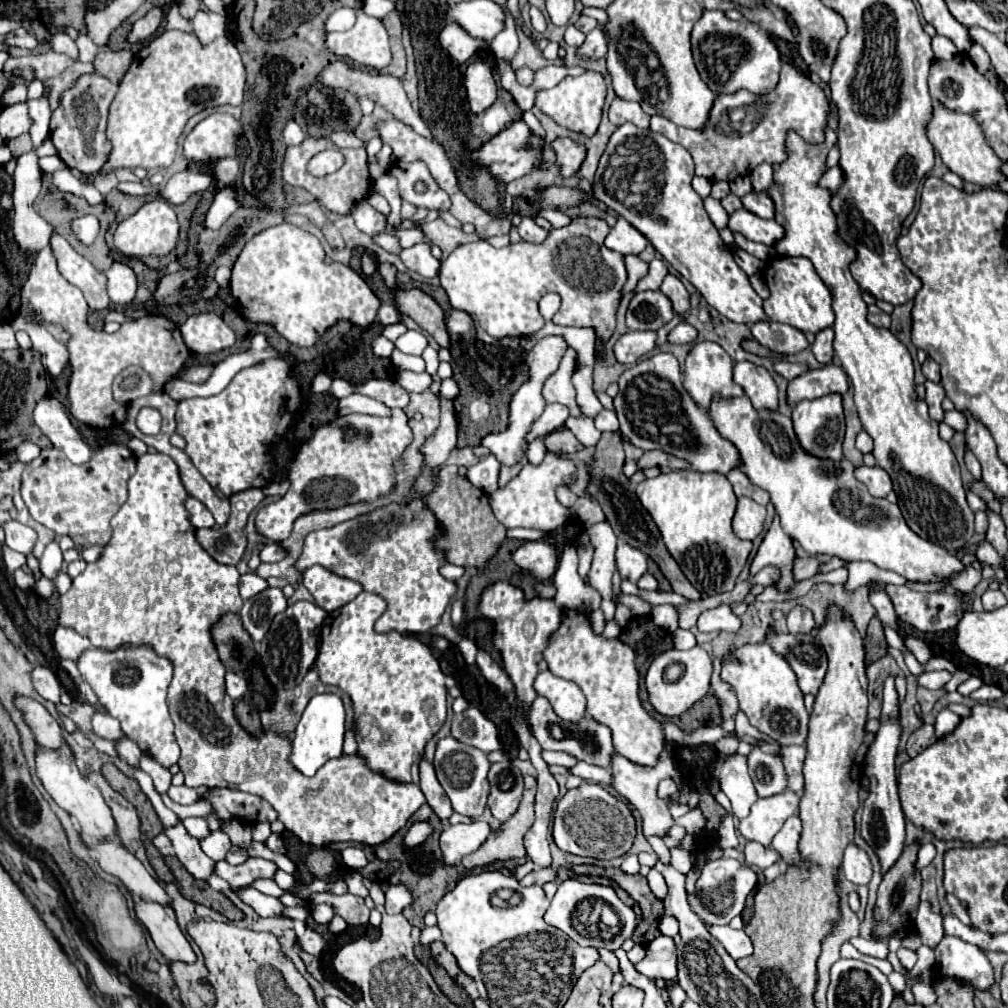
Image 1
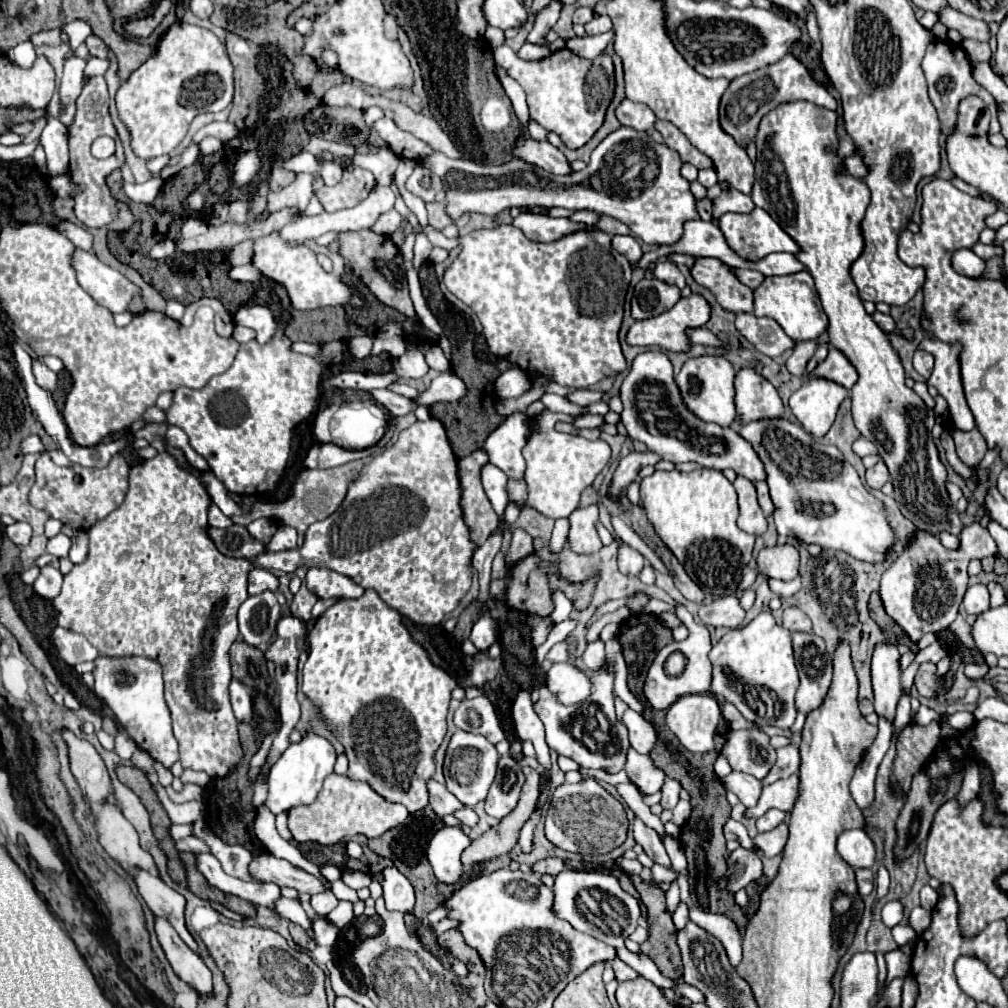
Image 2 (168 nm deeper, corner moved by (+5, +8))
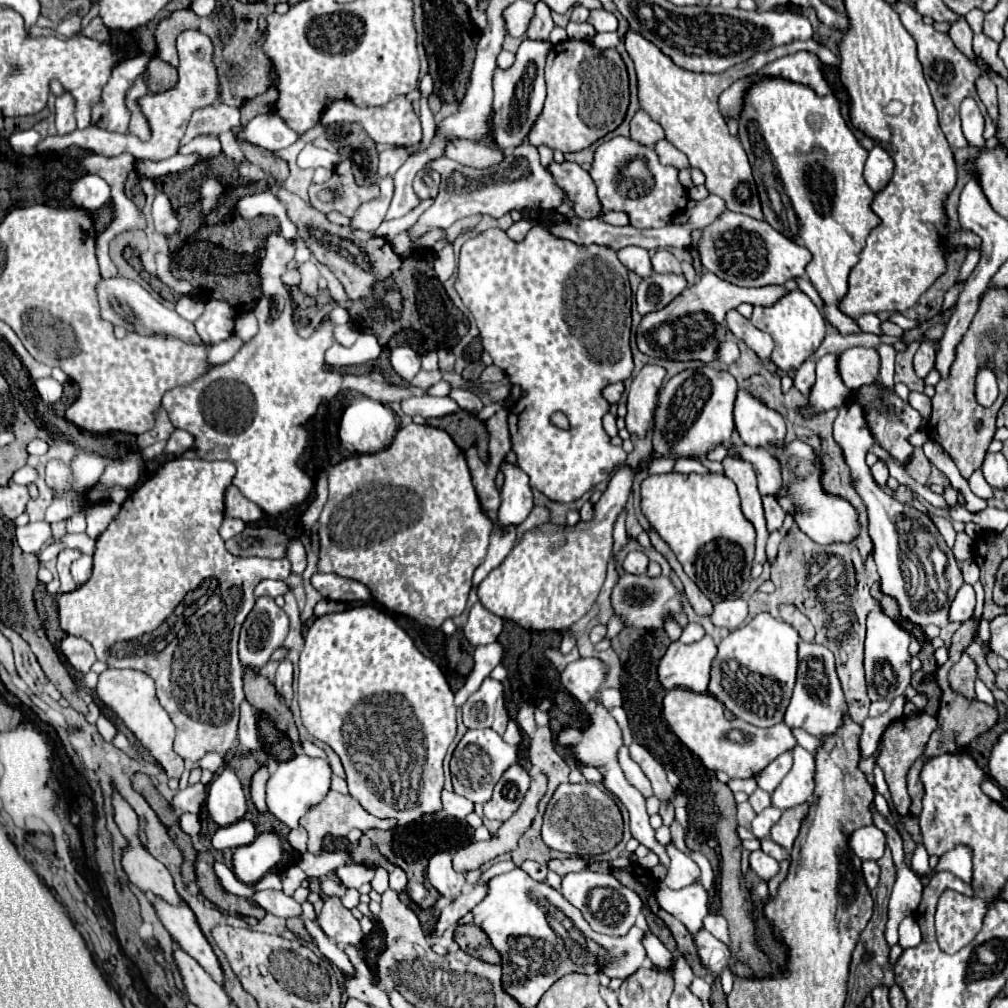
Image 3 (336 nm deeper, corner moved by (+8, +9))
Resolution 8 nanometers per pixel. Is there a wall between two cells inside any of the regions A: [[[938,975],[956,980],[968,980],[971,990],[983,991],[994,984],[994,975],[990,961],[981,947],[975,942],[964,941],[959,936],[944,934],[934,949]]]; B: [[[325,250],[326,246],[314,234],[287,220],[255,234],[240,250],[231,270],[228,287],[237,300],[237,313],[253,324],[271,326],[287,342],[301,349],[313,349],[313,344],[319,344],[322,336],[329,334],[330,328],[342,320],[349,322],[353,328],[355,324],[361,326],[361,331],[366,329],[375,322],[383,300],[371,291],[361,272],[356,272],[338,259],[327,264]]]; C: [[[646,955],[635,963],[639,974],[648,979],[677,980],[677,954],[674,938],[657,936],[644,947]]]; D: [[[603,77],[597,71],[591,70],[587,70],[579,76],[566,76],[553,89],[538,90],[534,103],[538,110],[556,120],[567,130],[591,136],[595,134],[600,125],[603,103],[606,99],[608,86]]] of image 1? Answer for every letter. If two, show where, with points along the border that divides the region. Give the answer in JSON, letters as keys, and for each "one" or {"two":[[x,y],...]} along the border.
{"A":"one","B":"one","C":"one","D":"one"}

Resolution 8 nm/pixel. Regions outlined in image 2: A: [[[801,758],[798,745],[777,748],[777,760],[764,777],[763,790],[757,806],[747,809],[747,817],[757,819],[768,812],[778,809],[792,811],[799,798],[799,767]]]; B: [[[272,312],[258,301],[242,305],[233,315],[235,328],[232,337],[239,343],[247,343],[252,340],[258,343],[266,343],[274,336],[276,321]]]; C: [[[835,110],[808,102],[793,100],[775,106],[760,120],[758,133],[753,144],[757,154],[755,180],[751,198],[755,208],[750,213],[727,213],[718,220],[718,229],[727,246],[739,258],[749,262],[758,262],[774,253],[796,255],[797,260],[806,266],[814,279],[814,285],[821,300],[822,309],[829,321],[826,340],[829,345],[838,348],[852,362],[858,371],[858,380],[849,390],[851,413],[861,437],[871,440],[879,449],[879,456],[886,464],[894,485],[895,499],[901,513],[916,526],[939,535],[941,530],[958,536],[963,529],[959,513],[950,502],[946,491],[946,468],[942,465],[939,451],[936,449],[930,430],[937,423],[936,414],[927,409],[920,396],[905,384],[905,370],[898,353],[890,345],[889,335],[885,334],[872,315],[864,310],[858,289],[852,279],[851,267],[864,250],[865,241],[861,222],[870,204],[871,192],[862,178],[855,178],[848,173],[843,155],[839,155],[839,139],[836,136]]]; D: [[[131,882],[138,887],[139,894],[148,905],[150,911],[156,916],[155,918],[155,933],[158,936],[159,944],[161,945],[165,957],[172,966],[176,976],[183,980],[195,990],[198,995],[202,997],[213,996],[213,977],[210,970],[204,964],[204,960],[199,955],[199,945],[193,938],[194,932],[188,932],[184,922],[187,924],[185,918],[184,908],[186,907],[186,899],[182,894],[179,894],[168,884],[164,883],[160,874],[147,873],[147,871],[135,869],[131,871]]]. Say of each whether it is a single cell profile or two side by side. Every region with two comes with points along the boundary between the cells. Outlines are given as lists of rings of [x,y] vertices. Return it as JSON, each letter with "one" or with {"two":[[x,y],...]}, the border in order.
{"A":{"two":[[798,773],[791,773],[787,777],[763,785]]},"B":{"two":[[235,325],[240,324],[251,327],[255,331],[255,339]]},"C":{"two":[[755,207],[761,207],[799,247],[797,255]]},"D":{"two":[[156,917],[163,917],[177,935],[198,954]]}}

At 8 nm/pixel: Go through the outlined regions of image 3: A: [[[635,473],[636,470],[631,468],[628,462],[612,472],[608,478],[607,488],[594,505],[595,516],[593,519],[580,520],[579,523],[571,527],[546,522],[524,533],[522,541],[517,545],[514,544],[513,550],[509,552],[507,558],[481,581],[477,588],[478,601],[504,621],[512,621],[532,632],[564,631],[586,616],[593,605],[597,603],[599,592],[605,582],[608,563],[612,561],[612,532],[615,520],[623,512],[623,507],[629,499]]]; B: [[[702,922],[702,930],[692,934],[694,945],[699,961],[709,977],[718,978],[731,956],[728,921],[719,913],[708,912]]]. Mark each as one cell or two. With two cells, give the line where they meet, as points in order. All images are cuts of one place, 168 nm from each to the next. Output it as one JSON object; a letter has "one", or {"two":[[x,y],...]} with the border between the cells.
{"A":"one","B":{"two":[[702,930],[705,929],[728,947]]}}

